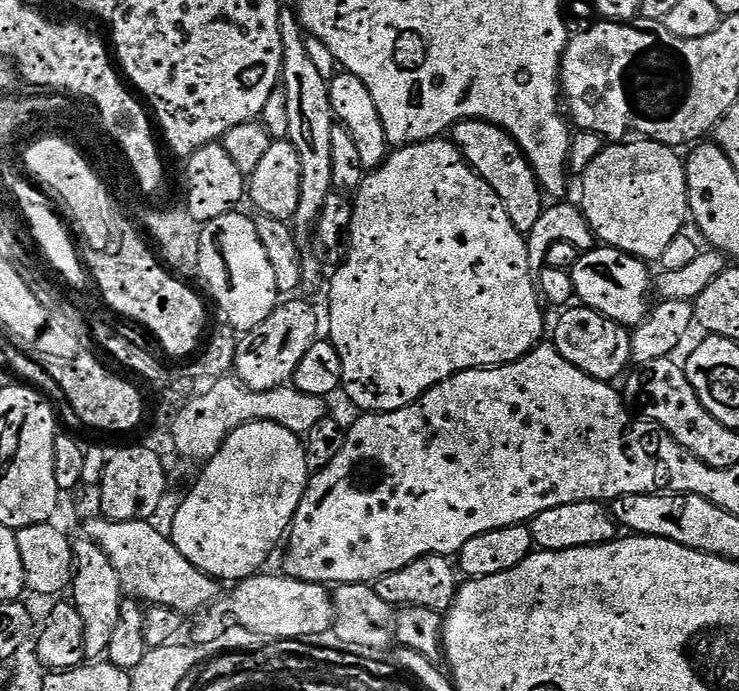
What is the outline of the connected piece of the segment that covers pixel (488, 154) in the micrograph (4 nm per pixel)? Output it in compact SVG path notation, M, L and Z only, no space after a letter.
M462 120L451 129L450 139L459 148L469 166L488 183L506 206L510 222L521 234L534 230L538 218L542 218L546 207L546 196L542 191L536 171L528 161L516 139L506 130L488 120Z

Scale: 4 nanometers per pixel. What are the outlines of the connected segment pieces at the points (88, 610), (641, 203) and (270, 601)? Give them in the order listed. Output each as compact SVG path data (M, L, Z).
M87 538L78 539L73 543L76 556L76 567L73 573L72 598L74 606L83 618L83 630L86 633L84 649L87 653L105 655L112 640L112 634L119 624L121 608L124 605L124 591L117 568L109 556Z
M632 138L627 142L609 143L600 151L598 158L590 162L588 169L582 173L584 197L578 200L578 207L601 245L617 248L645 262L659 261L666 246L685 231L684 223L690 220L688 173L680 154L677 149L659 144L656 140Z
M283 574L247 576L239 581L228 593L208 605L195 617L191 643L205 644L221 639L228 628L228 620L233 620L240 628L265 636L268 642L300 642L305 638L320 638L324 631L333 627L336 619L334 596L323 584L311 584L295 580Z

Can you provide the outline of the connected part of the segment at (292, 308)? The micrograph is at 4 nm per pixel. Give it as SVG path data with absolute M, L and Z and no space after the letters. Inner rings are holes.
M288 298L283 301L262 326L243 333L236 350L234 376L251 391L270 391L287 385L295 377L298 362L306 358L306 350L321 335L322 320L304 300Z

